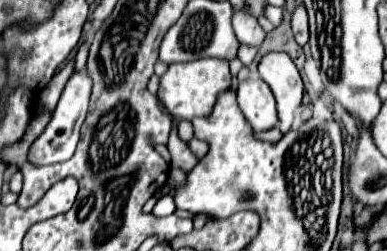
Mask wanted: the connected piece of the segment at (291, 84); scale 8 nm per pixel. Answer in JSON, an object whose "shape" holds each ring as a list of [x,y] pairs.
{"shape":[[[272,52],[260,60],[258,72],[277,99],[279,129],[287,133],[295,119],[295,111],[303,105],[303,81],[299,69],[287,53]]]}

